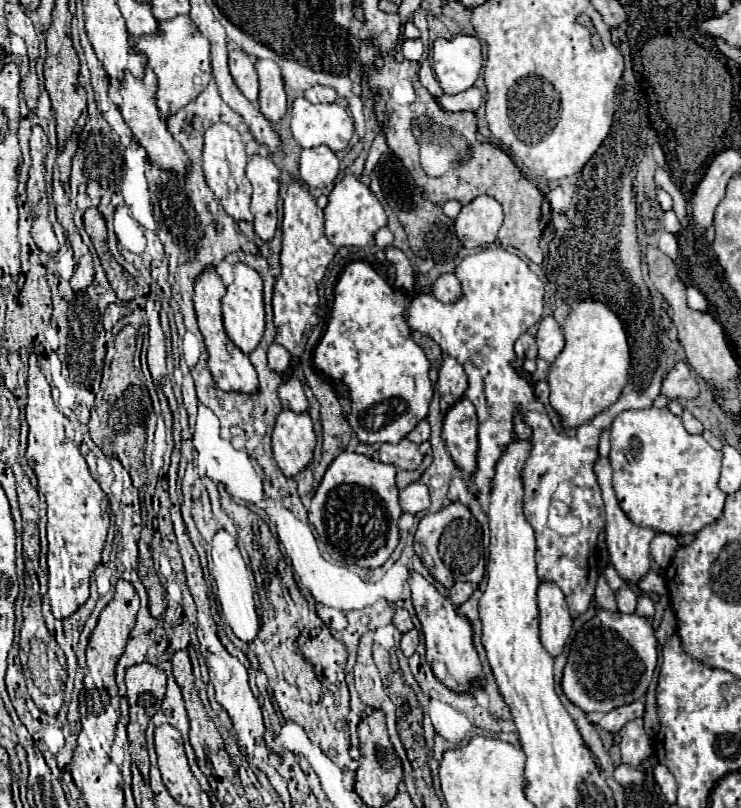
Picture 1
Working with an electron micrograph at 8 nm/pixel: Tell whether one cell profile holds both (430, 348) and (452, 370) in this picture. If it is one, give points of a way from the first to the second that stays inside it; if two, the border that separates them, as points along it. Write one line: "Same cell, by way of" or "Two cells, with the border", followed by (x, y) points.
Two cells, with the border (435, 386), (437, 384), (438, 373), (442, 364), (443, 353)

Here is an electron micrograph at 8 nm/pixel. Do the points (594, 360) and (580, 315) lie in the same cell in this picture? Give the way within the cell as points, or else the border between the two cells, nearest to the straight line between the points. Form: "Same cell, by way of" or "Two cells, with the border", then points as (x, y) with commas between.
Same cell, by way of (599, 351)

